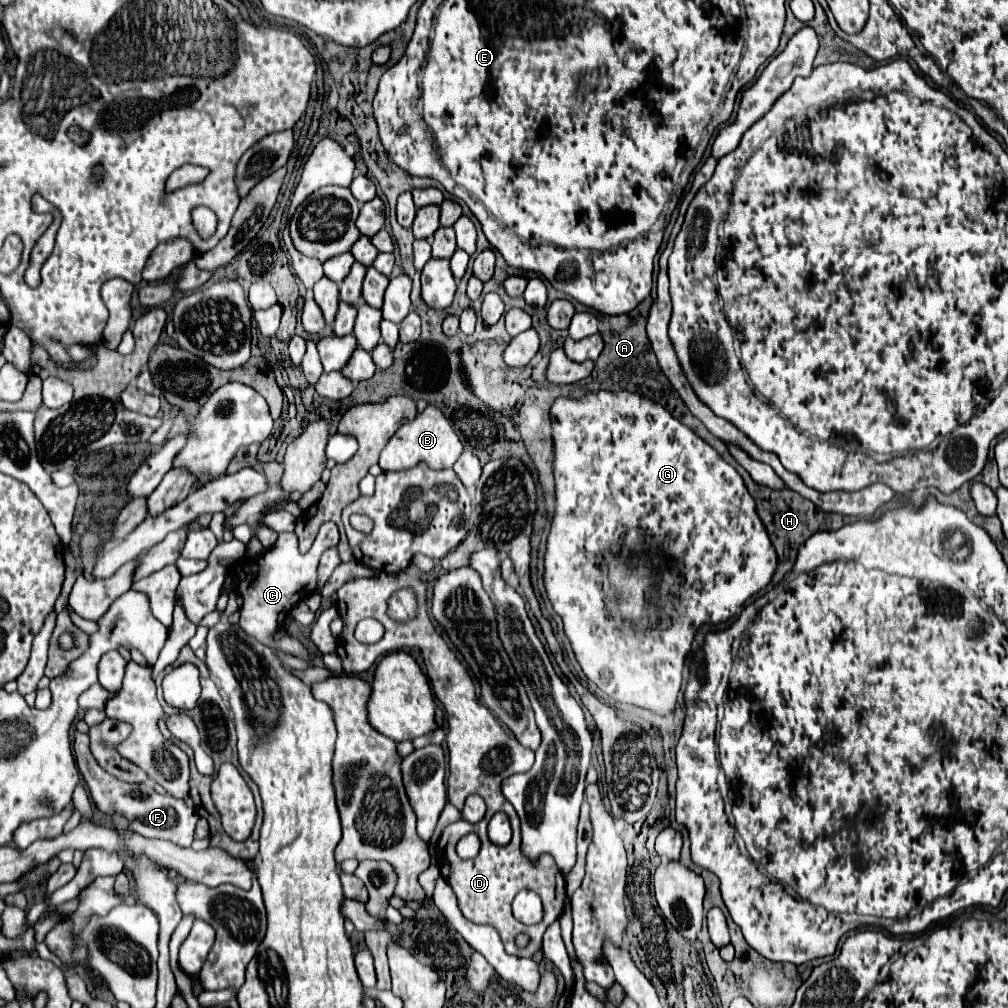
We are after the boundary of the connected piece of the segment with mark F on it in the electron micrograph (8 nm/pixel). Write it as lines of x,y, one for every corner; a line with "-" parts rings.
74,732
74,756
76,756
76,764
80,774
84,776
84,782
90,788
90,796
94,800
94,804
98,806
98,810
112,814
112,812
120,812
122,816
128,816
130,826
134,832
146,836
146,838
160,838
160,840
168,840
174,842
178,846
192,846
196,823
200,817
195,817
195,810
186,806
182,800
172,798
168,794
158,794
154,792
150,782
144,784
128,784
122,782
114,776
110,776
106,770
102,770
98,766
98,762
94,760
90,748
88,748
88,736
82,732

